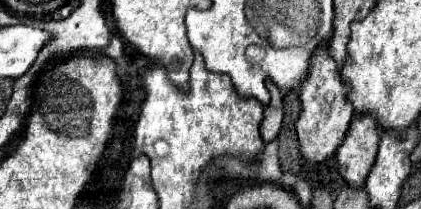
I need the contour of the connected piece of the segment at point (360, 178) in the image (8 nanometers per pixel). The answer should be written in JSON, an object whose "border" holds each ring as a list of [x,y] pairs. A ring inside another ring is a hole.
{"border":[[[355,116],[351,128],[337,150],[337,164],[343,180],[351,188],[361,188],[377,158],[381,132],[373,116]]]}

